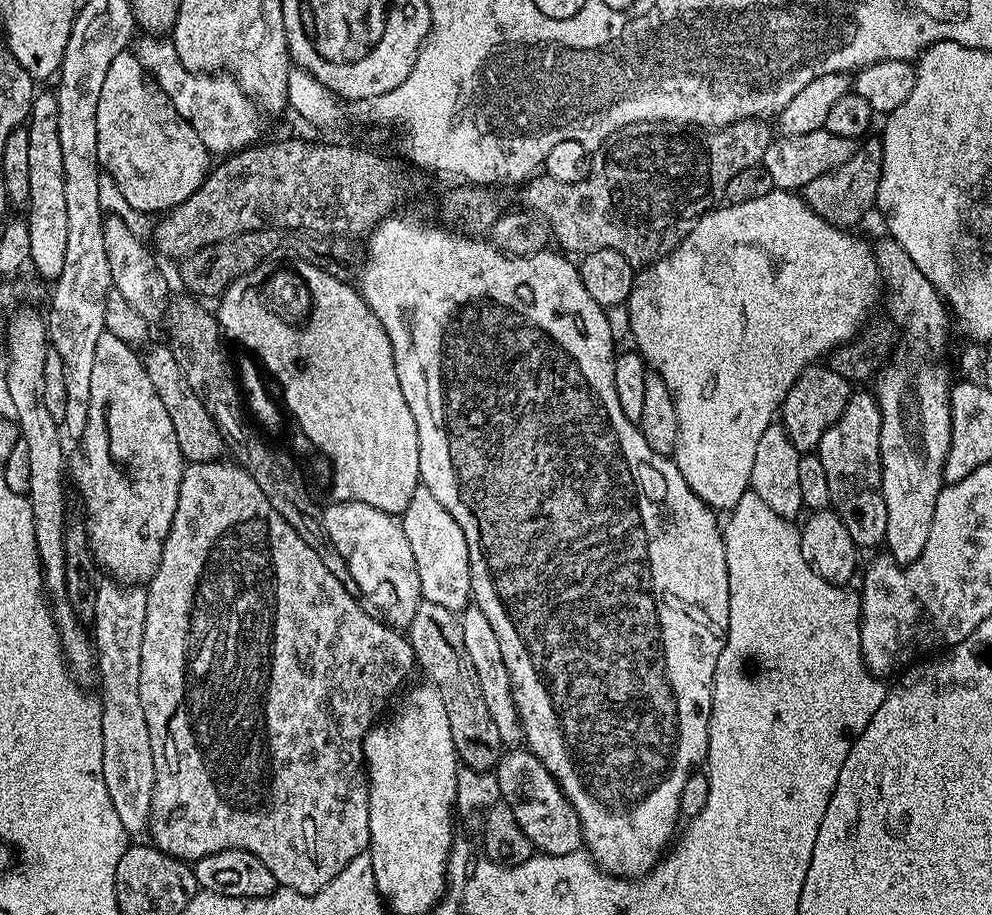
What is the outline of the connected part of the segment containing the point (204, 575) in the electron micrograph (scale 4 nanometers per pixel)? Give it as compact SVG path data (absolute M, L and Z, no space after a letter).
M218 459L185 467L178 490L178 510L174 510L174 522L156 572L146 584L146 630L142 630L138 694L154 756L154 794L147 831L152 832L150 840L155 847L185 862L195 862L227 848L252 852L266 862L266 870L274 874L281 889L312 896L334 882L354 858L369 851L370 783L364 762L364 739L377 723L379 712L387 706L388 699L405 687L404 679L411 674L412 668L414 672L412 645L407 635L373 615L353 593L346 591L326 566L322 566L318 554L314 554L314 550L294 534L294 526L266 502L266 494L258 490L258 482L254 482L244 468L235 462L224 463L223 459Z

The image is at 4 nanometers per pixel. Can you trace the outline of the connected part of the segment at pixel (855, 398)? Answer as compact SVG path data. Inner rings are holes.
M853 391L846 408L832 426L822 434L818 455L826 469L830 486L830 508L856 544L857 549L884 544L886 534L886 502L880 489L880 407L871 391Z

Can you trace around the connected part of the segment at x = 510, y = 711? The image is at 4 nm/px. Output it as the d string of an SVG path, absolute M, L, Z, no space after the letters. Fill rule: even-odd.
M474 602L469 603L468 607L459 613L459 618L462 639L466 642L466 654L470 654L470 662L474 662L482 698L486 698L486 707L490 709L490 715L498 725L498 738L501 745L523 745L524 728L520 725L516 703L512 701L512 684L508 680L508 671L502 662L502 646L498 646L498 634L494 634L494 626L490 626L490 618L486 618L486 614L482 614L482 610Z

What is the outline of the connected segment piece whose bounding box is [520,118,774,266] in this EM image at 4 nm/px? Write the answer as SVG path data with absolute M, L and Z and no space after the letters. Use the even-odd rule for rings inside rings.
M764 118L739 120L725 128L701 131L700 140L696 140L692 133L695 131L688 126L659 120L631 124L607 136L591 153L590 174L585 180L567 184L547 174L533 175L521 187L525 187L520 192L520 200L524 203L521 205L545 220L551 239L555 243L557 240L565 253L583 254L593 248L609 248L618 250L618 254L633 266L647 266L673 252L688 236L688 229L721 203L726 182L730 182L738 170L746 170L746 166L763 161L774 139L773 125L771 128L768 123Z

